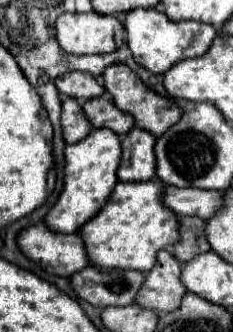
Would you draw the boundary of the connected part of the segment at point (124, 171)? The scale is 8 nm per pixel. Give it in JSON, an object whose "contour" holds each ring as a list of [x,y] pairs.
{"contour":[[[134,127],[122,137],[122,163],[118,169],[120,181],[150,181],[156,175],[156,137]]]}

